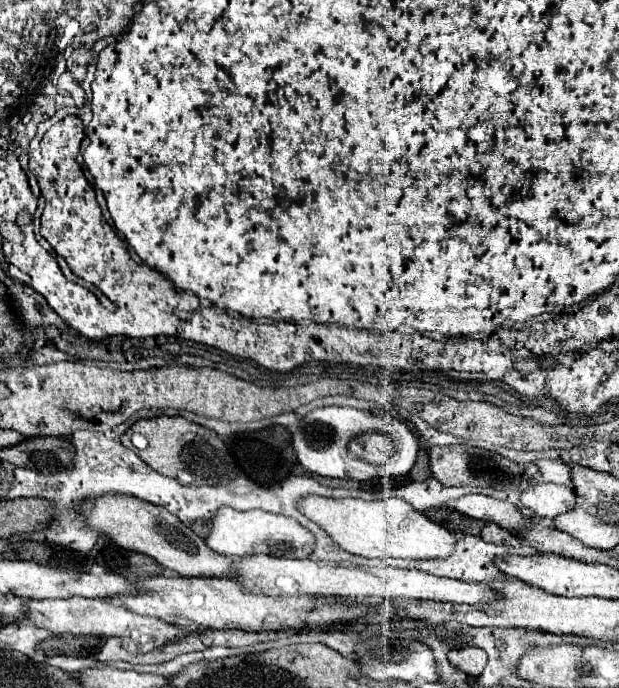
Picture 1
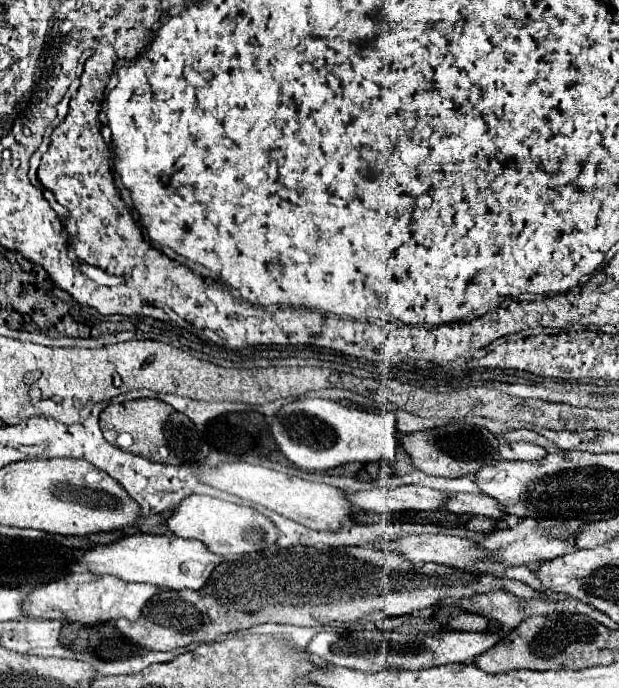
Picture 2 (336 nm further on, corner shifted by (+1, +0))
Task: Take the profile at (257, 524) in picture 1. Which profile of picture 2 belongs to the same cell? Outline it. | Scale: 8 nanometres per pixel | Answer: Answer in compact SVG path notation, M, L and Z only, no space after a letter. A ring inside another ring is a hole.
M188 496L180 508L168 518L168 528L180 536L180 538L194 538L204 542L212 552L218 552L222 556L228 554L250 554L250 552L260 552L270 544L276 544L278 540L278 528L272 524L270 518L260 514L258 510L244 506L244 504L234 504L226 502L220 498L212 496Z

